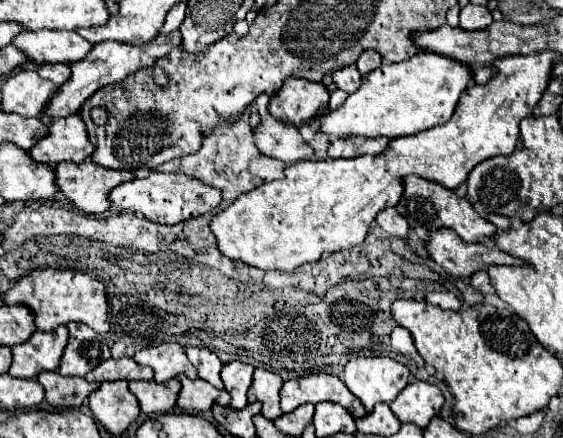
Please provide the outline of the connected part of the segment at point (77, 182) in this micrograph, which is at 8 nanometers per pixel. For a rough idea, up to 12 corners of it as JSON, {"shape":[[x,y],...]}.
{"shape":[[95,161],[59,163],[59,191],[77,209],[107,213],[131,171]]}

